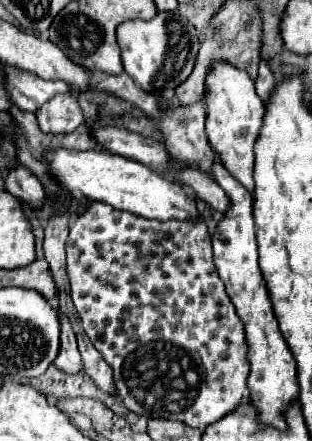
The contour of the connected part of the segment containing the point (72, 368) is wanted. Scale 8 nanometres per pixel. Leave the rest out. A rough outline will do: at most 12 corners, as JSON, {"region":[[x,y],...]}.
{"region":[[61,314],[61,350],[53,364],[65,374],[83,370],[75,332]]}

